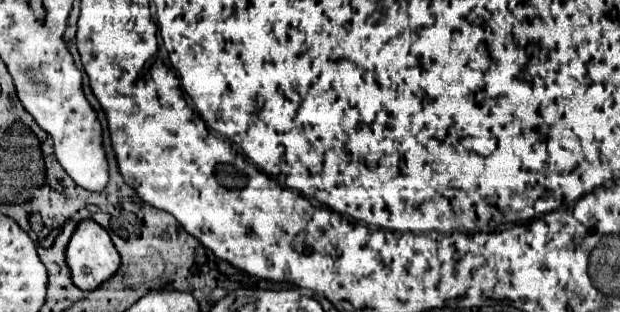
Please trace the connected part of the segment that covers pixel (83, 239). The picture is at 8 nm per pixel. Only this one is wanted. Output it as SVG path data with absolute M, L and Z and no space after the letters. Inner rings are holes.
M84 219L76 225L76 229L70 237L68 249L66 249L66 261L68 261L68 269L70 269L74 285L80 287L82 291L96 289L120 267L120 255L116 253L108 231L104 231L98 223L90 221L90 219ZM84 267L86 267L86 271L84 271Z

